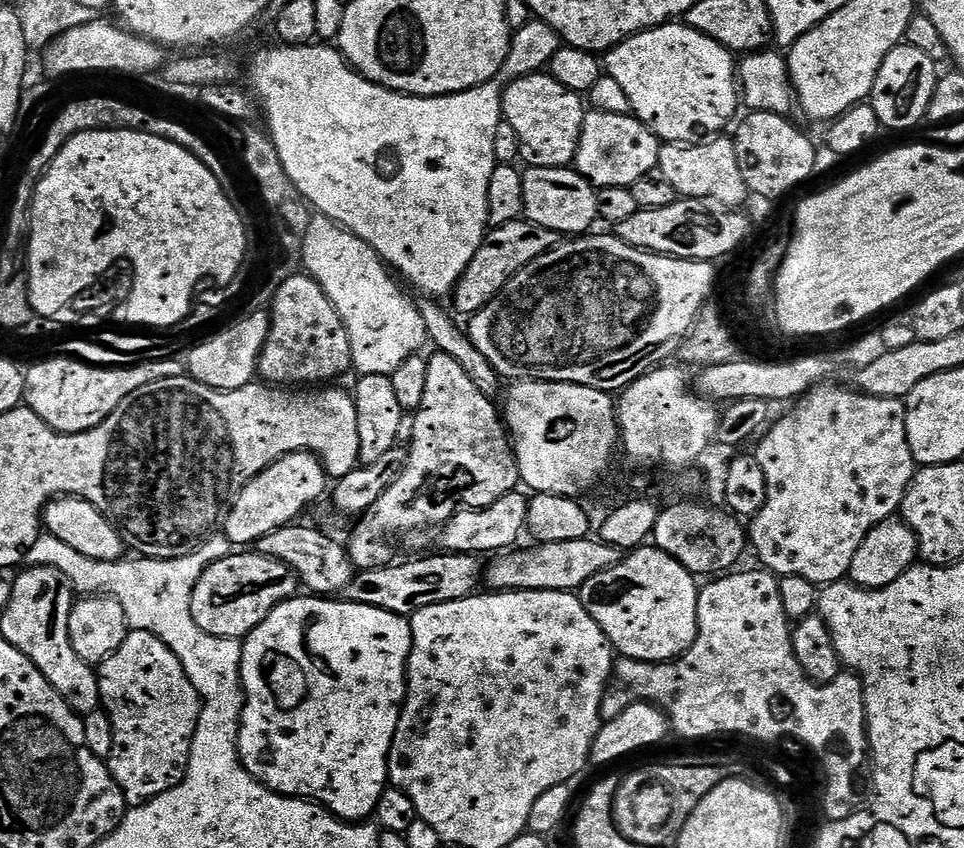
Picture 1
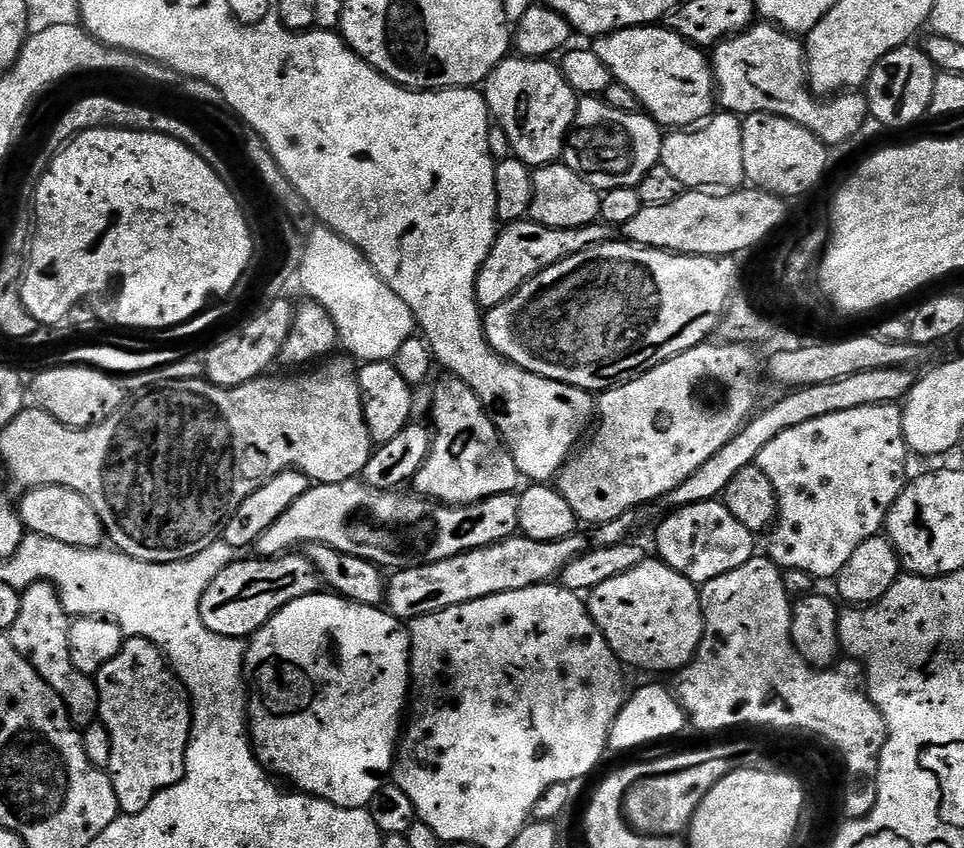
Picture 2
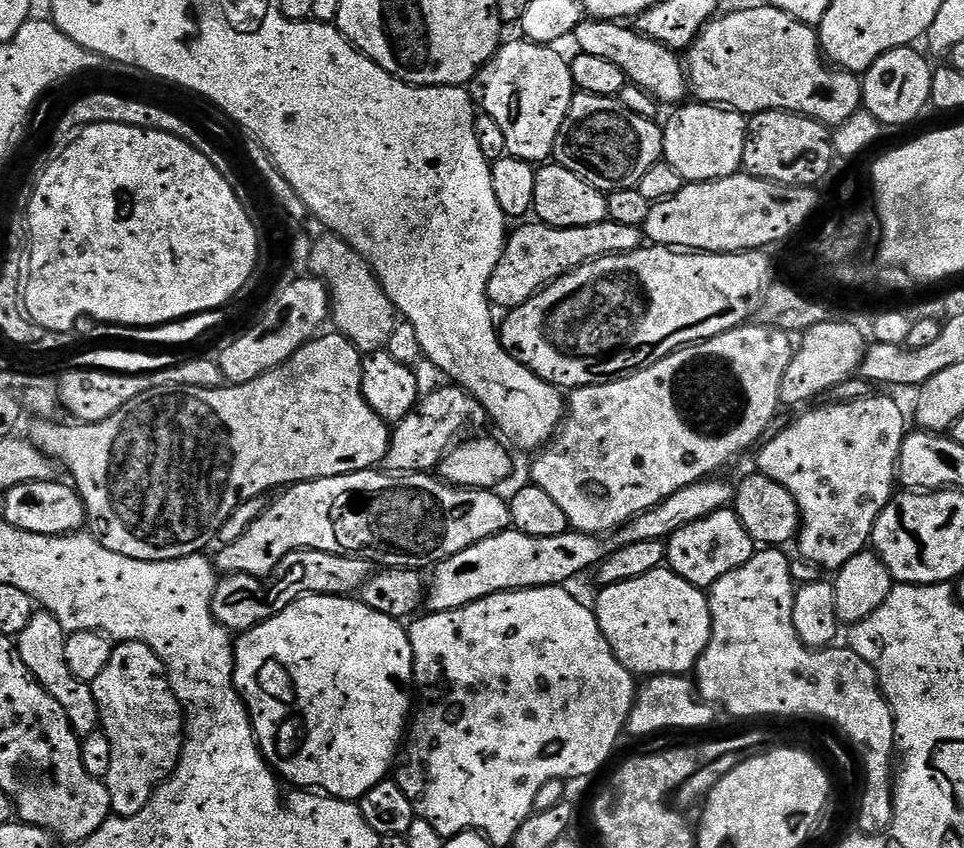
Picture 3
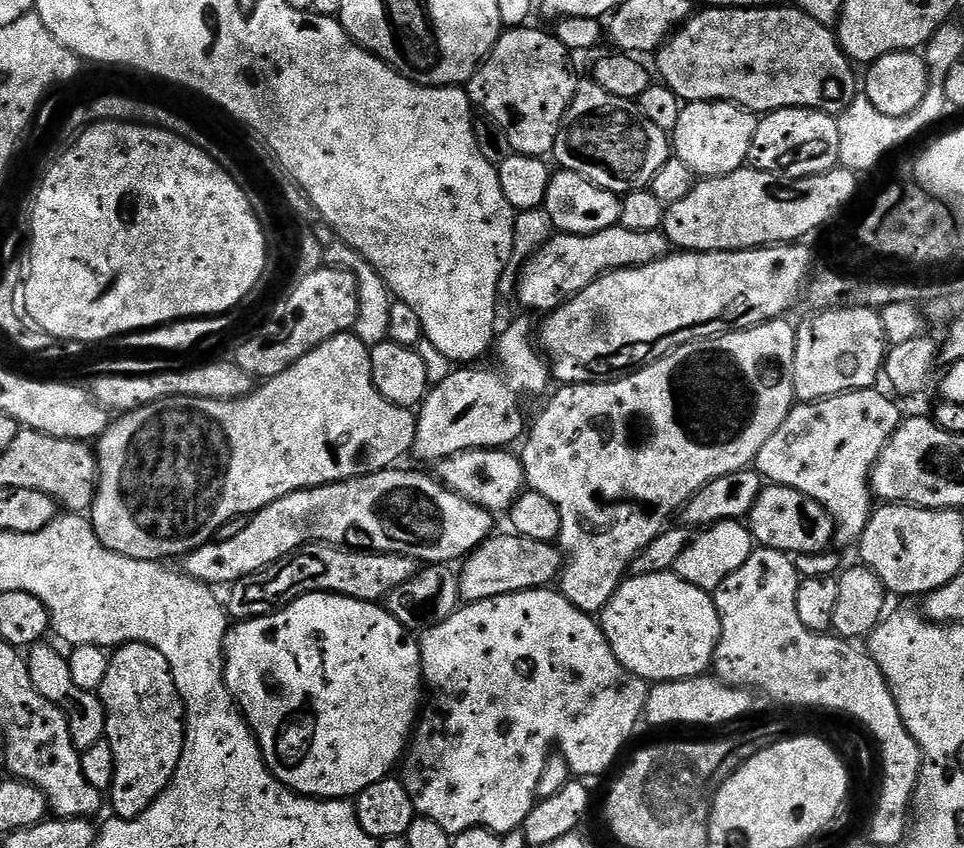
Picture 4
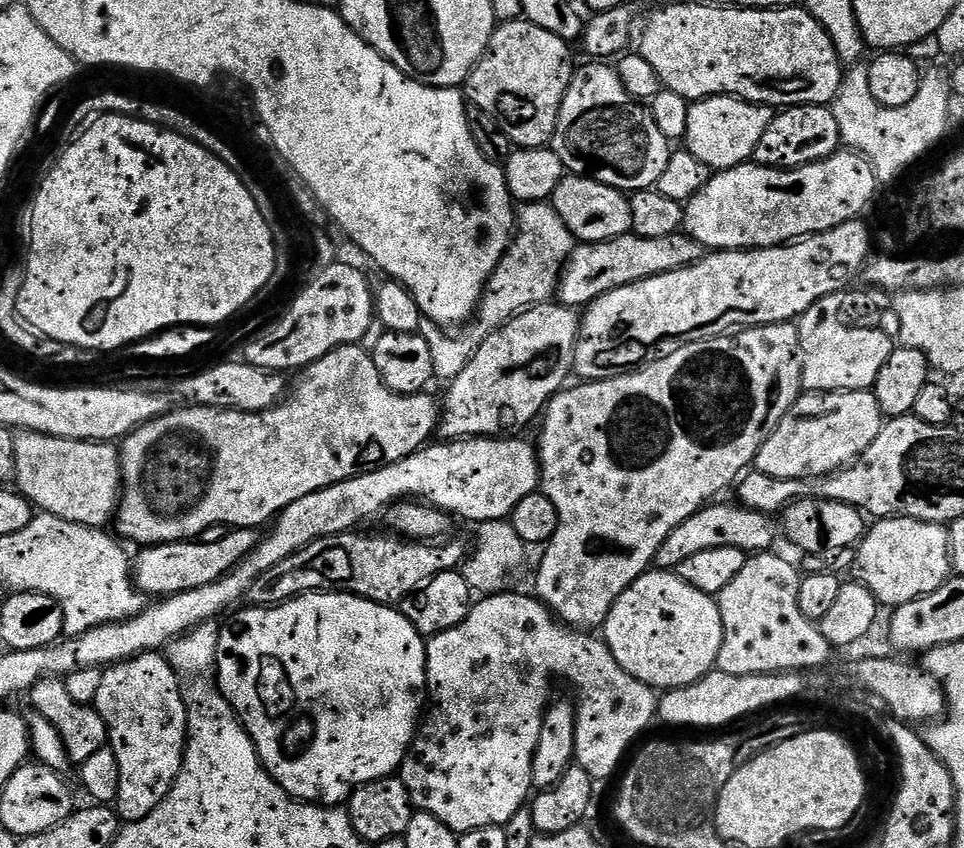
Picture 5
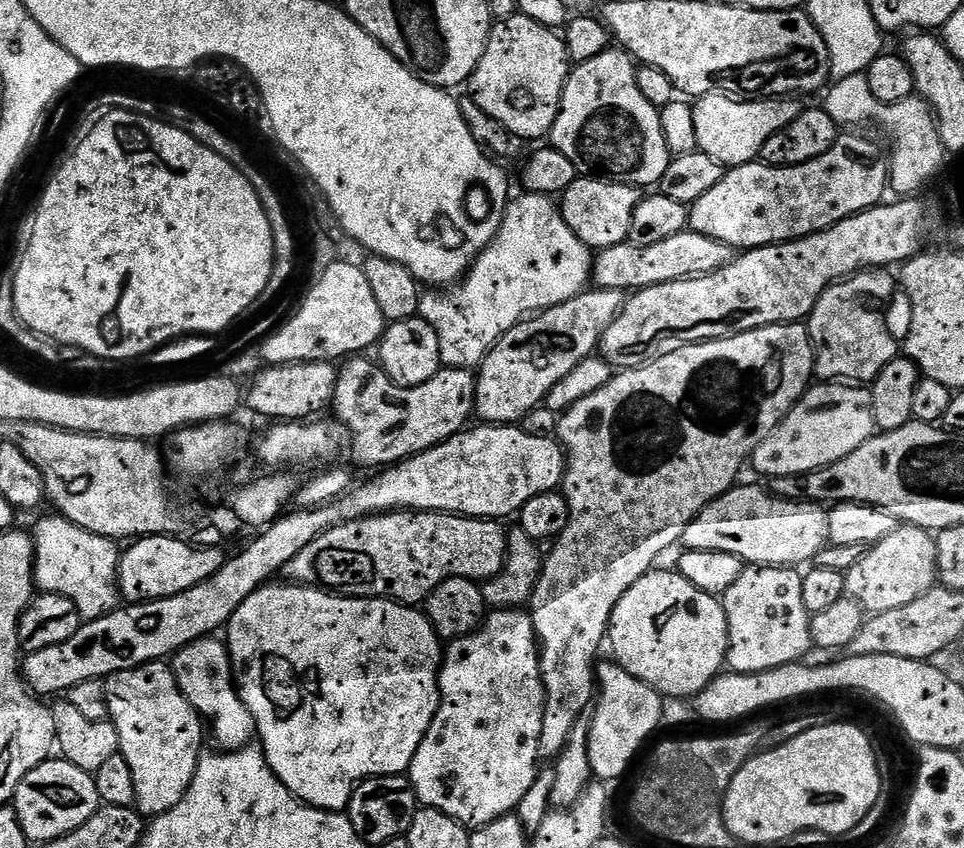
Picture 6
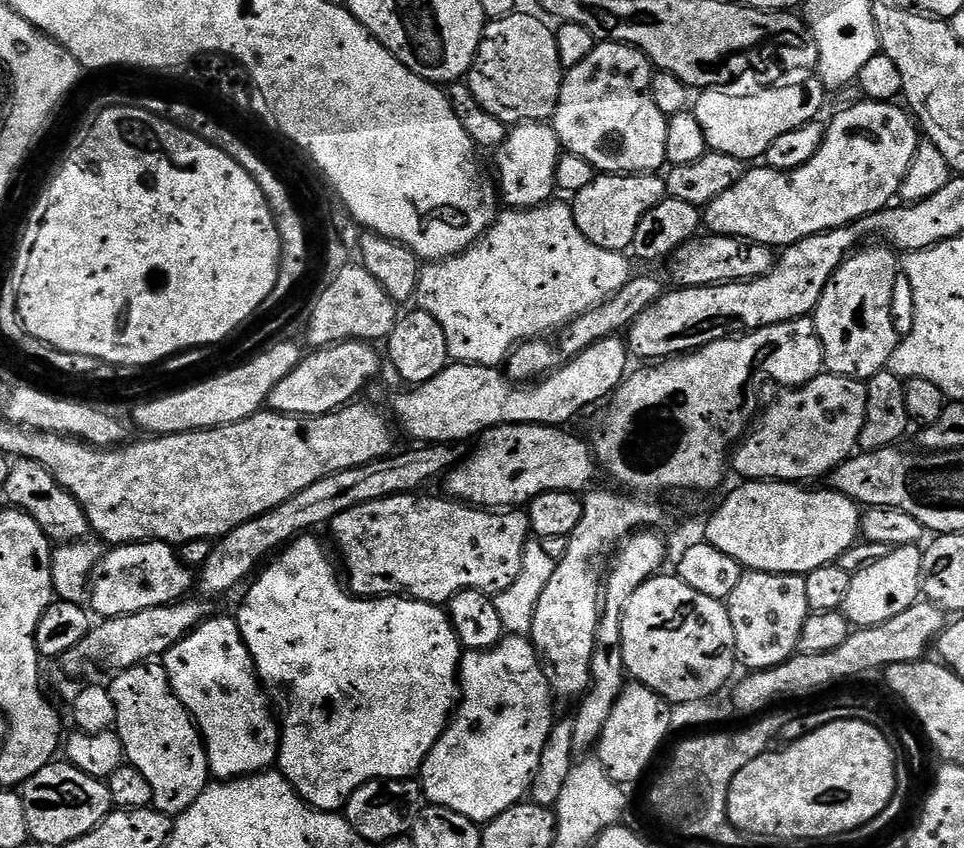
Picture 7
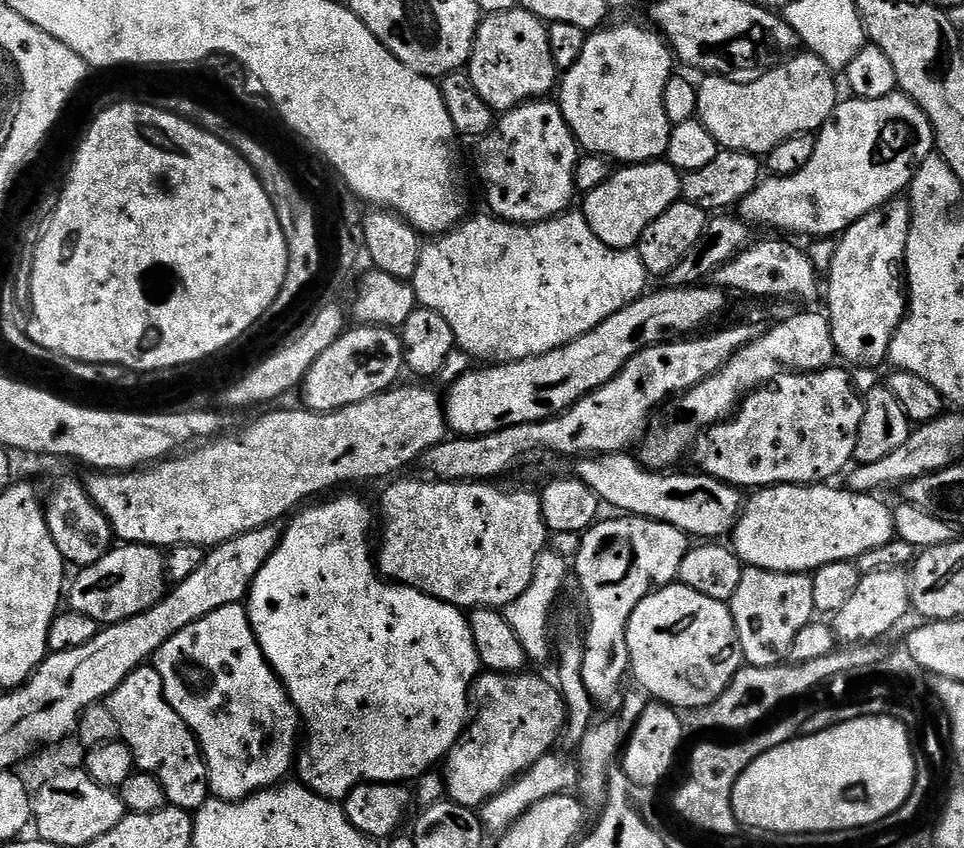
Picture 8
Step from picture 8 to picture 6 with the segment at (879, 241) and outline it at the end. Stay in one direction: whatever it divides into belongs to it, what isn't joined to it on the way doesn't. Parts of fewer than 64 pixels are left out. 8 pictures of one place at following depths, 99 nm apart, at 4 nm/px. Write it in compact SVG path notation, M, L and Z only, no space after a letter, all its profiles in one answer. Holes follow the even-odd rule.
M865 270L849 276L837 283L832 284L818 298L818 302L812 307L812 315L807 317L806 323L808 333L812 339L812 352L816 355L816 371L815 375L824 382L871 382L875 380L877 374L884 369L898 355L898 340L892 337L892 332L888 329L888 324L884 321L884 316L880 313L880 303L888 300L892 296L892 291L897 291L898 284L894 279L893 273L888 270Z

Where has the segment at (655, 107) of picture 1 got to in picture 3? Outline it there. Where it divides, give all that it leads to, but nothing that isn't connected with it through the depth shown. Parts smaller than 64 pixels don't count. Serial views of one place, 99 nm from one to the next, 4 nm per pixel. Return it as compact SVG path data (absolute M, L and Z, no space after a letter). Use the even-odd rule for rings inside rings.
M585 18L575 30L575 40L580 52L594 54L594 58L606 58L606 62L614 62L631 83L655 96L661 105L679 105L685 99L683 96L689 95L690 81L681 57L672 49L646 38L627 23Z

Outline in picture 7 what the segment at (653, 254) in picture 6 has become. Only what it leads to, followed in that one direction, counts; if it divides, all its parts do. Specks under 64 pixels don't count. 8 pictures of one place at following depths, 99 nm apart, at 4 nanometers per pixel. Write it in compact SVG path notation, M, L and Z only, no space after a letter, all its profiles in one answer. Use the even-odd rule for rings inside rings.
M700 234L687 240L678 250L667 257L668 272L672 275L673 285L681 288L705 288L715 284L738 284L757 280L767 276L774 263L774 252L769 245L759 244L753 240L740 240L737 236L717 236L715 234Z

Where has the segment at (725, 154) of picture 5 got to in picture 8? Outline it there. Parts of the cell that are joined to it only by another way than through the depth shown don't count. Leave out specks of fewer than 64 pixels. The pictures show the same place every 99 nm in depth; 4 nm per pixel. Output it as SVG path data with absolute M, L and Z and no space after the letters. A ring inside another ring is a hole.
M801 54L793 55L791 58L785 59L783 62L785 64L780 64L777 68L772 68L769 72L764 72L761 74L757 80L752 80L749 84L739 84L738 81L732 80L736 78L729 78L724 74L708 74L703 77L704 81L699 81L698 84L698 110L696 115L703 124L706 126L706 130L710 130L710 134L714 134L716 141L720 143L721 149L730 152L751 152L753 154L766 154L770 150L774 150L774 146L778 146L778 142L786 142L786 138L794 138L798 134L803 132L811 132L813 134L819 133L820 129L824 127L824 123L829 120L832 116L833 110L836 108L838 103L838 95L836 96L836 80L834 77L833 69L826 66L826 62L822 62L822 58L811 54Z

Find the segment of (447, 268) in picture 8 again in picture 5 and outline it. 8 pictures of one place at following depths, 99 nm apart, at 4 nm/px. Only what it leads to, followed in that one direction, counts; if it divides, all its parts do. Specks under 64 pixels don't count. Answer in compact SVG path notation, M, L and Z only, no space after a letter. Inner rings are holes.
M551 203L520 204L516 212L512 243L508 245L507 254L500 260L500 265L484 290L474 323L465 327L461 331L465 332L457 340L448 340L447 334L444 333L447 331L432 320L425 319L420 324L420 336L426 338L430 346L430 358L434 362L433 377L437 381L444 380L443 382L458 378L458 374L466 370L470 358L474 358L478 346L489 334L500 329L506 321L513 320L518 313L532 308L535 304L551 301L573 247L572 232L566 222L558 218Z

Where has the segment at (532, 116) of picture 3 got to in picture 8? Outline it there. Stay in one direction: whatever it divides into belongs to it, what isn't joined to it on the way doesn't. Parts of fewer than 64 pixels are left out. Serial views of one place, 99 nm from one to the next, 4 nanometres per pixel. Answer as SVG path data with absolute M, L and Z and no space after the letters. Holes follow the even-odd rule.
M519 6L506 14L484 16L476 31L472 57L468 60L466 71L470 82L474 82L474 90L482 94L486 106L490 106L497 114L508 112L520 104L527 104L529 100L547 97L551 93L548 91L551 88L553 91L558 84L558 69L554 66L554 58L550 58L548 24Z

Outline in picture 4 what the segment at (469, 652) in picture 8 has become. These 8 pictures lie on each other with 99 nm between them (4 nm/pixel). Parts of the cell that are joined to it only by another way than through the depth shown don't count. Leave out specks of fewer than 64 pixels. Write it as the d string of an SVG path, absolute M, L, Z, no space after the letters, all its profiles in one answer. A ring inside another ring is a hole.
M311 592L299 596L293 604L286 605L281 612L233 623L229 627L228 637L224 640L224 681L236 704L244 713L249 728L255 734L268 769L287 788L291 788L304 798L322 800L355 798L362 790L366 790L366 786L374 786L374 782L389 779L405 755L410 737L418 723L418 713L422 708L419 643L413 639L407 628L403 628L393 618L387 607L376 602L355 600L353 596L336 596L333 592Z

